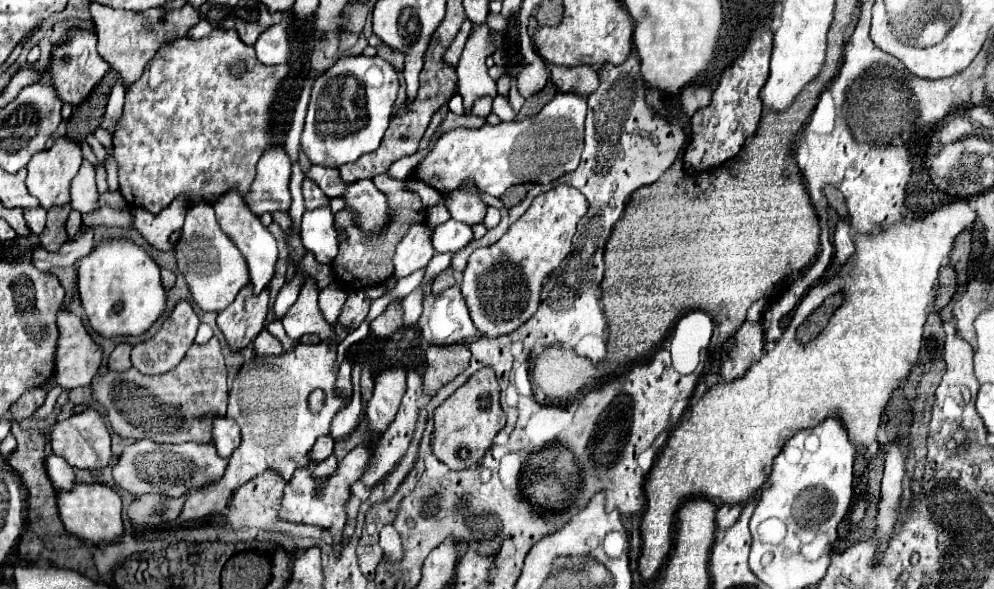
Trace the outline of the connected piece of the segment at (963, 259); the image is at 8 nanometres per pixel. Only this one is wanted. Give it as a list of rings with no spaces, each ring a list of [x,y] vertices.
[[[966,228],[966,230],[962,230],[958,234],[958,238],[954,242],[954,248],[952,248],[952,254],[950,254],[950,262],[956,268],[956,272],[966,272],[968,270],[968,256],[970,256],[972,236],[974,236],[974,230]]]

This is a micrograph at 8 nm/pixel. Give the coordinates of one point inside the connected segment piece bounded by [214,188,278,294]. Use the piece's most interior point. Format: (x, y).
(243, 227)

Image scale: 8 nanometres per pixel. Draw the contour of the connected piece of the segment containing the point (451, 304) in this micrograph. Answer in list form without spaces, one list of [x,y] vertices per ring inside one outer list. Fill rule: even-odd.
[[[431,285],[424,290],[423,311],[418,326],[430,344],[472,342],[476,326],[468,316],[468,306],[458,286],[435,296]]]

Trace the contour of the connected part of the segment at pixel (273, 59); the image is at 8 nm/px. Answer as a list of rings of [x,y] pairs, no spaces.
[[[274,24],[272,28],[264,30],[256,44],[254,44],[256,56],[262,64],[274,66],[274,64],[288,64],[290,48],[288,48],[288,34],[282,24]]]

